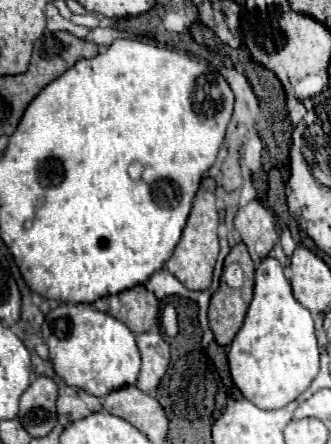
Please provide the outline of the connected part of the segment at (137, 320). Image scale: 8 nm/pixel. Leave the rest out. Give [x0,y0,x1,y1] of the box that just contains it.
[94,286,160,334]

